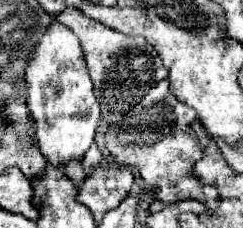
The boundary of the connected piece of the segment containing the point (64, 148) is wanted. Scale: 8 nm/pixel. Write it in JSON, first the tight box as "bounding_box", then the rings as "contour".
{"bounding_box":[26,17,100,165],"contour":[[[52,17],[50,27],[26,61],[28,109],[36,119],[36,139],[42,155],[52,165],[66,165],[70,159],[82,159],[94,141],[100,121],[100,105],[86,71],[86,61],[78,37]]]}

